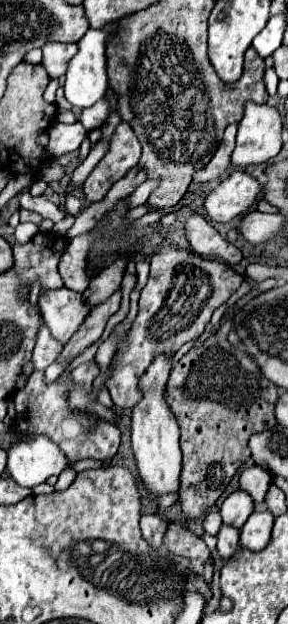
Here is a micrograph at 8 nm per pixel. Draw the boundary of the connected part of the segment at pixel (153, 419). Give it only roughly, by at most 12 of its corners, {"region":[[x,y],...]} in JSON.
{"region":[[155,356],[131,414],[137,476],[179,488],[179,428],[167,404],[175,356]]}

